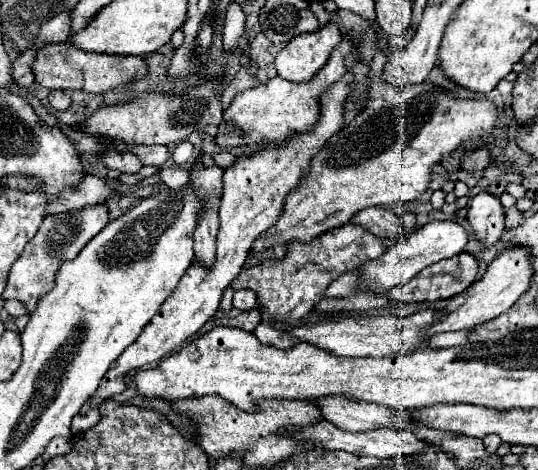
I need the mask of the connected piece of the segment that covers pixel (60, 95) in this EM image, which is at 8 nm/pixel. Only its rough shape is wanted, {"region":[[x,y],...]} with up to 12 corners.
{"region":[[52,91],[48,103],[56,111],[66,111],[72,99],[66,91]]}

